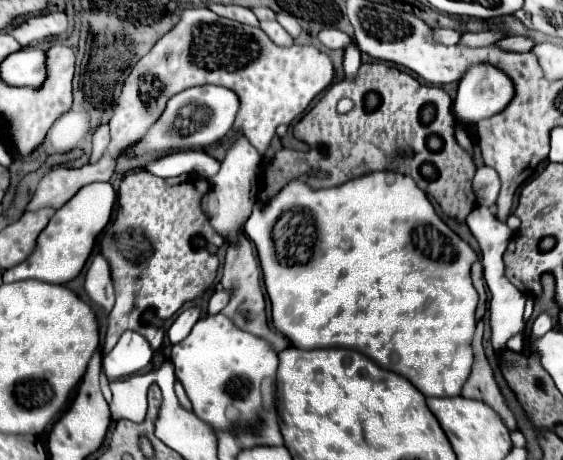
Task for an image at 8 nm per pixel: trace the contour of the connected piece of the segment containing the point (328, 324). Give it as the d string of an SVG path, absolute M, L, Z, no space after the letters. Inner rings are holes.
M370 172L366 176L360 176L356 180L350 180L336 188L320 188L312 190L306 184L306 176L290 180L278 196L270 198L264 206L260 202L254 204L250 218L244 224L246 236L256 244L262 274L264 274L264 286L272 302L272 320L276 330L280 330L296 348L312 350L312 348L350 348L358 350L364 356L372 358L380 366L394 370L402 376L406 376L424 396L458 396L466 378L472 370L472 336L474 336L475 312L479 298L476 298L476 290L470 280L470 266L476 258L476 252L456 234L452 232L436 214L426 194L416 186L416 182L410 176L404 176L400 172Z

